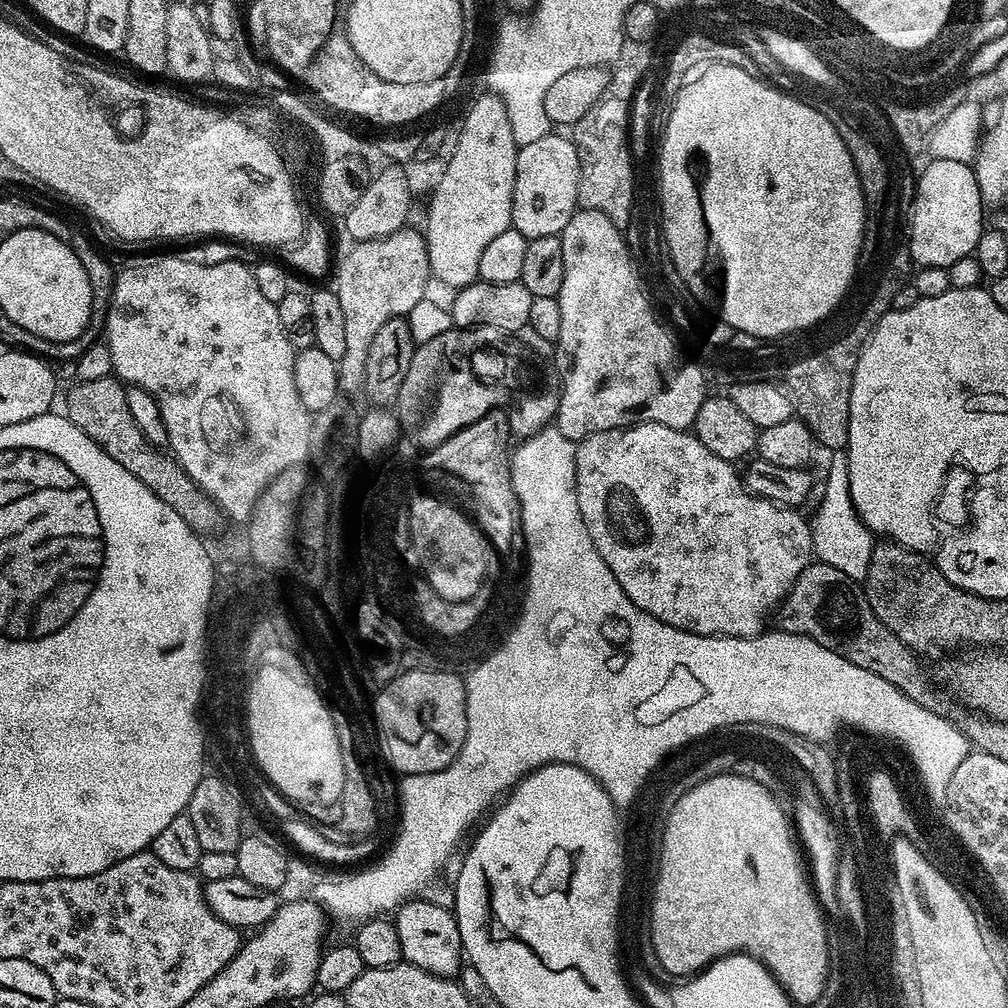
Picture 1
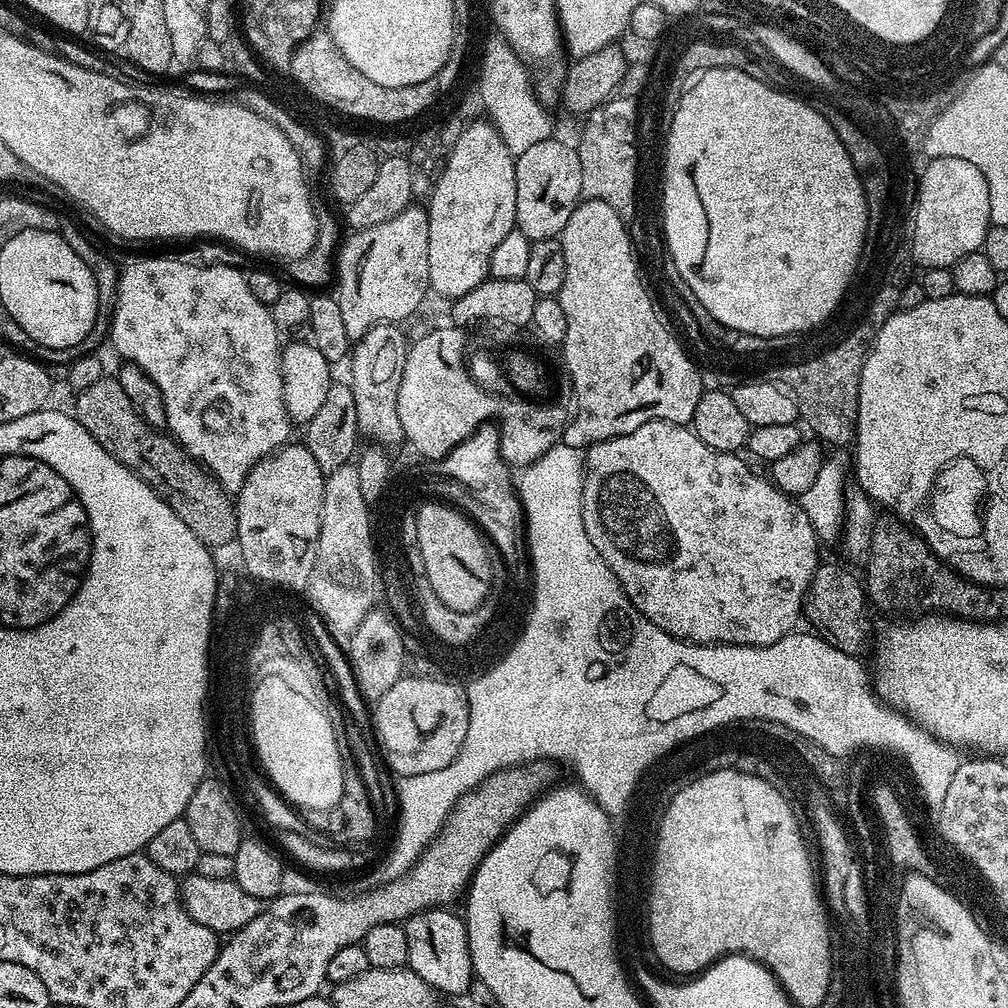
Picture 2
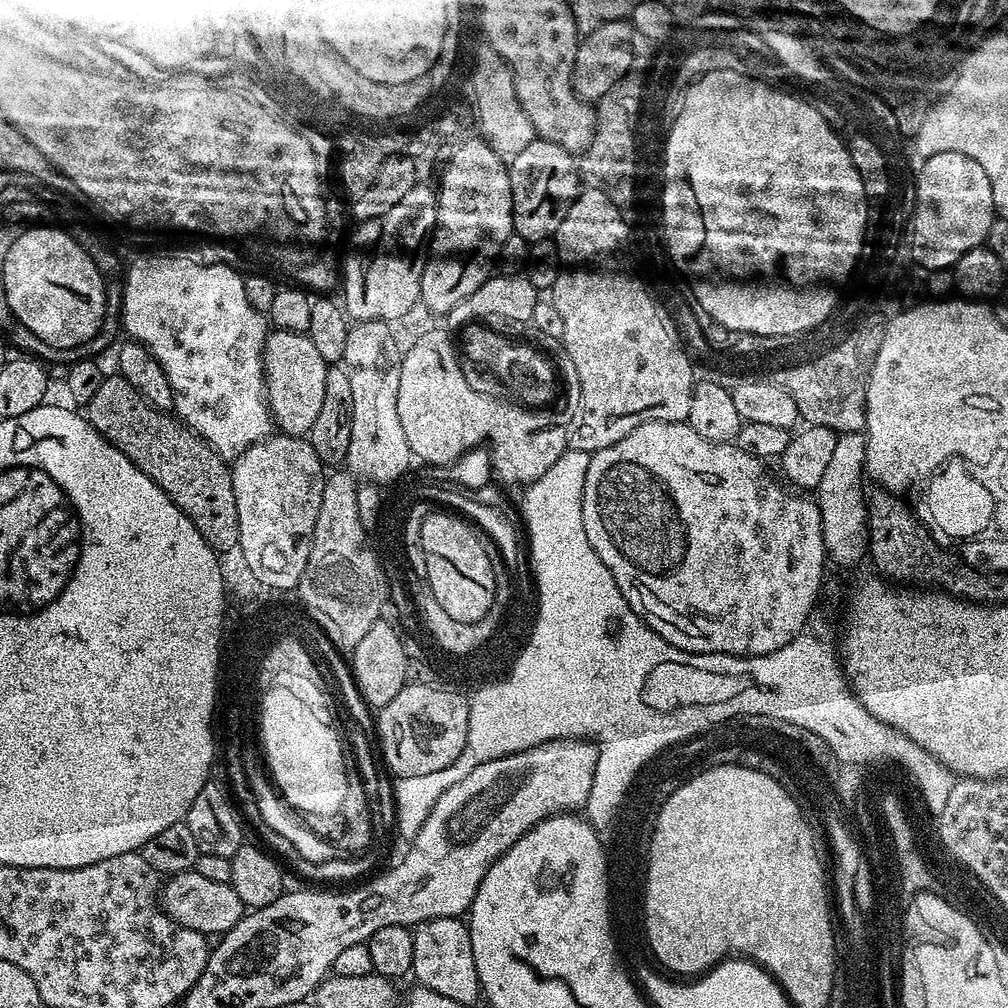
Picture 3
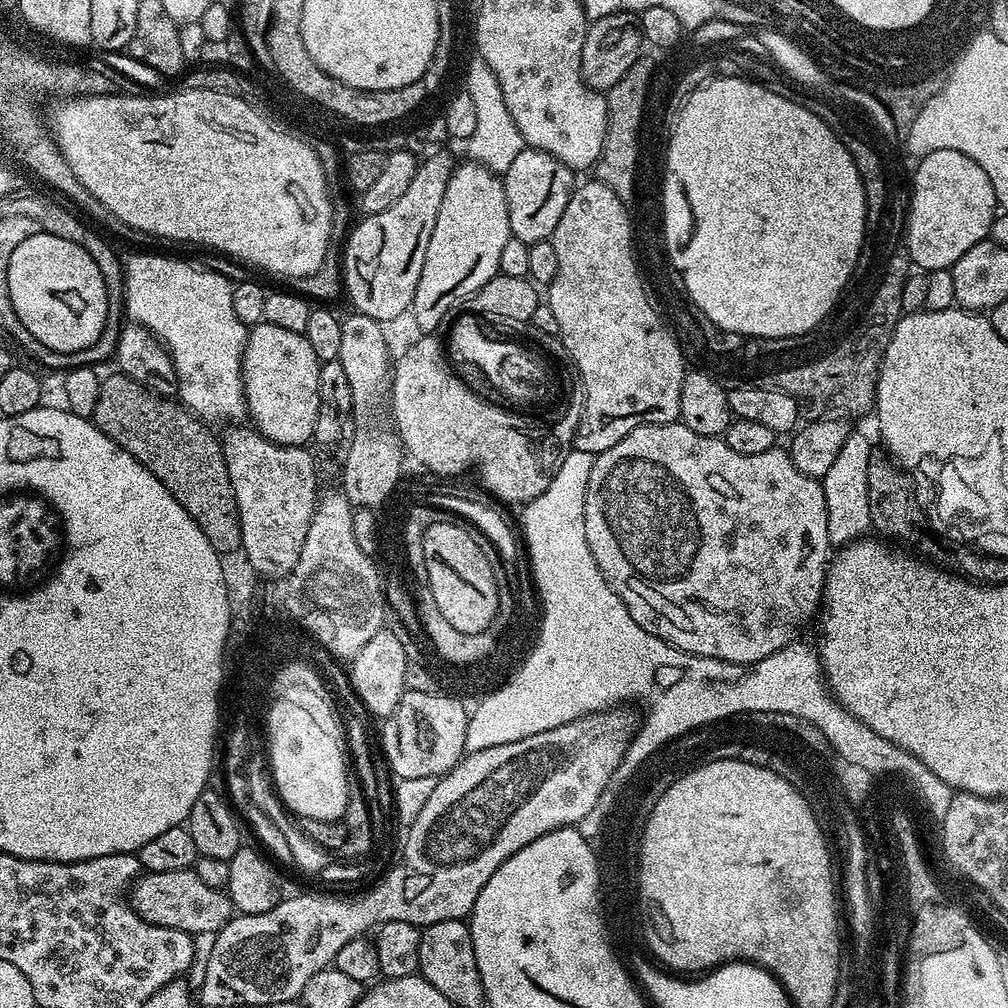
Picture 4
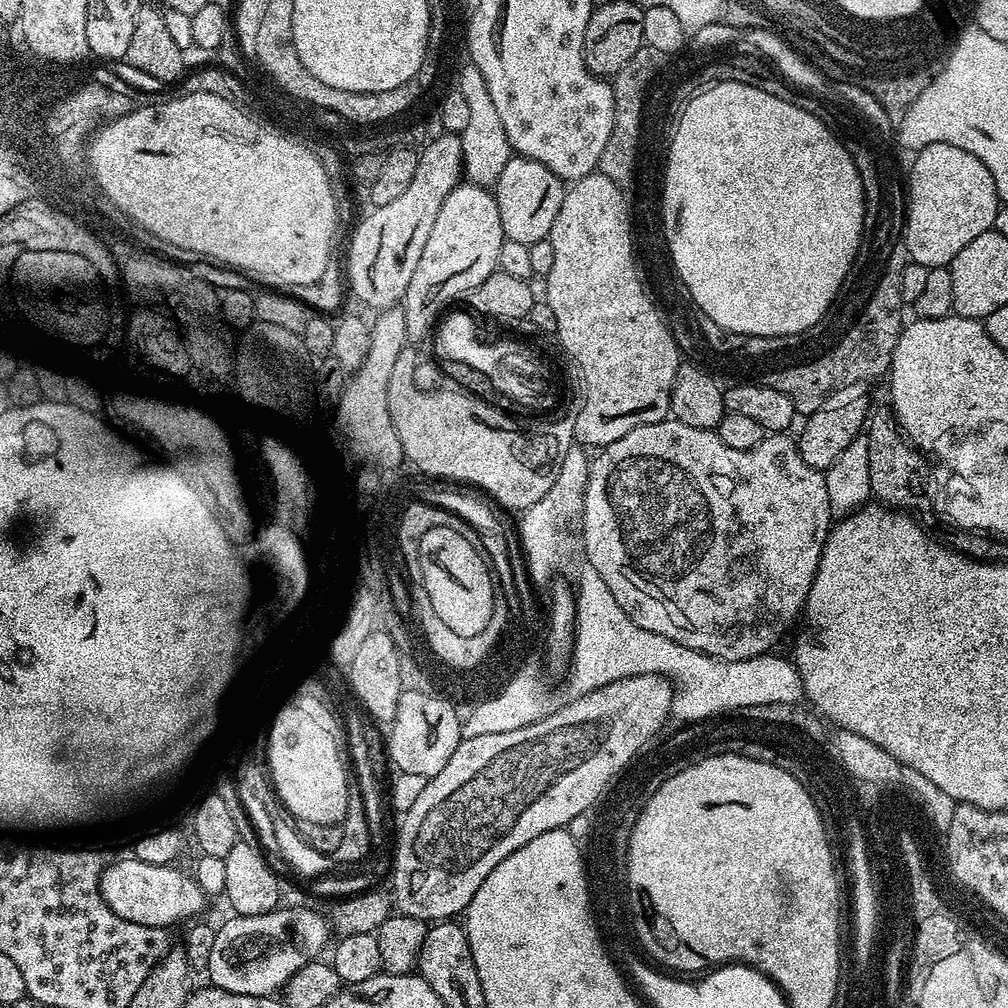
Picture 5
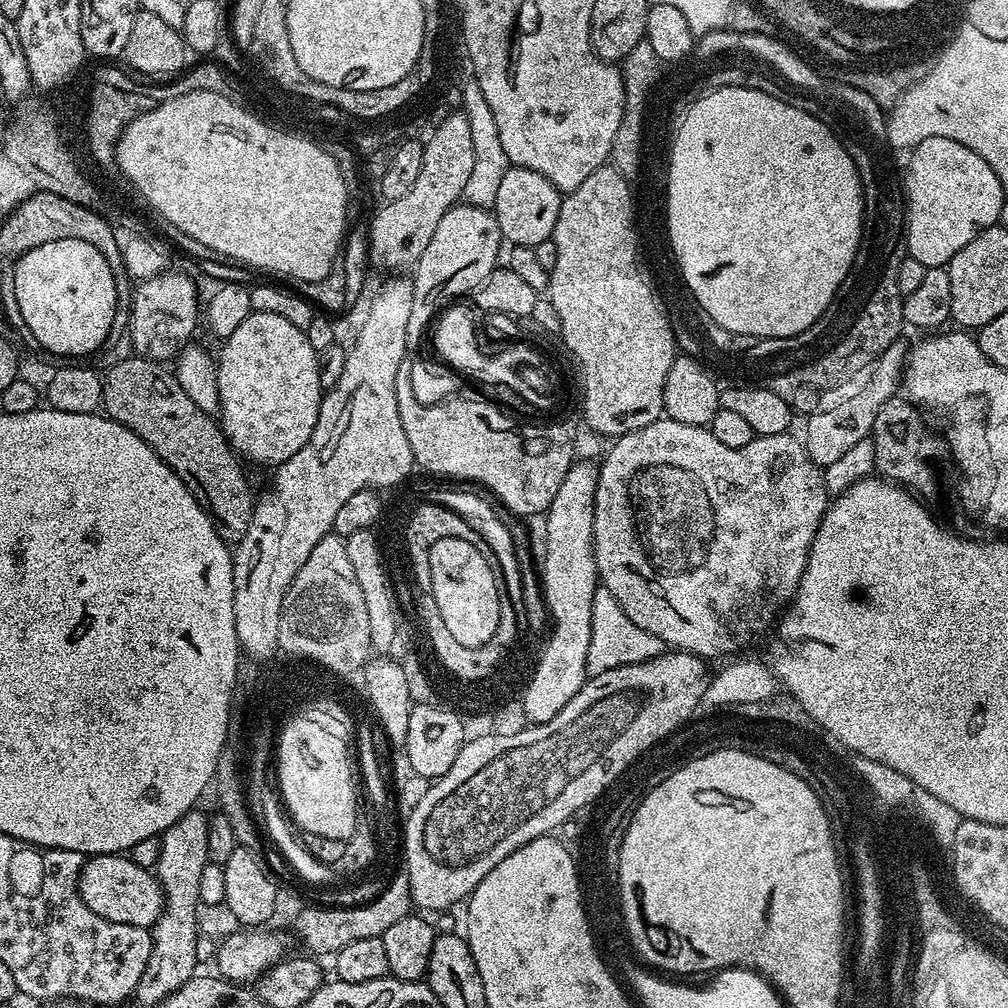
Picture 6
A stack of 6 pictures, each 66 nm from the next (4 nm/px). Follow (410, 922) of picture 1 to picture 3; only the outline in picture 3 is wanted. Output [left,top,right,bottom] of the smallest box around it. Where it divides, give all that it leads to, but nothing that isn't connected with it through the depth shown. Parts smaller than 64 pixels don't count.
[411,918,482,1006]

